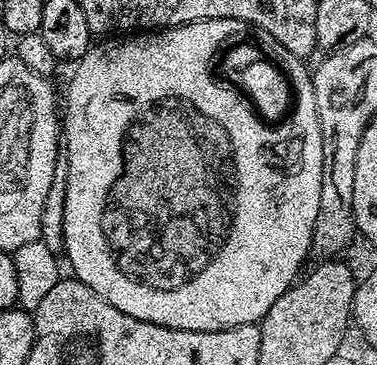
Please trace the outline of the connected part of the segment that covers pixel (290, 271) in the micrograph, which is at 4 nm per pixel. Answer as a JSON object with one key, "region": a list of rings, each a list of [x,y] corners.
{"region":[[[207,19],[194,21],[181,27],[165,27],[163,29],[148,29],[143,33],[132,33],[127,37],[108,37],[88,48],[88,52],[75,64],[76,72],[68,83],[68,97],[62,101],[62,139],[66,143],[70,163],[70,181],[66,181],[66,217],[64,218],[64,249],[63,254],[68,255],[68,263],[72,266],[71,274],[80,279],[102,301],[114,305],[114,309],[122,309],[130,317],[138,317],[138,321],[146,321],[154,325],[162,325],[170,329],[183,331],[221,331],[247,323],[259,324],[265,313],[286,293],[293,283],[297,282],[301,274],[300,266],[304,258],[309,258],[314,237],[314,225],[318,221],[318,205],[322,201],[322,161],[324,160],[324,146],[322,133],[318,125],[318,113],[314,105],[314,85],[312,76],[305,60],[299,59],[290,49],[278,45],[270,33],[252,27],[246,21],[233,19]]]}

